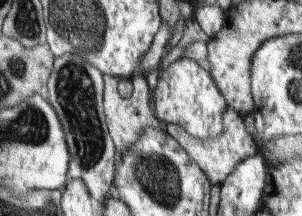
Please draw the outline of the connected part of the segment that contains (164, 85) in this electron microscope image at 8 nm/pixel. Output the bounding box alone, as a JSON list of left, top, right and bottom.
[153,57,227,140]

